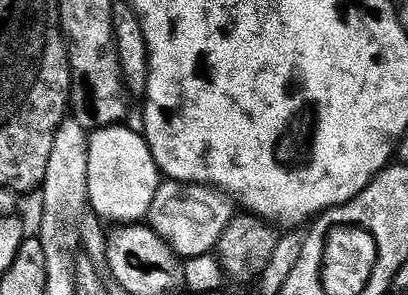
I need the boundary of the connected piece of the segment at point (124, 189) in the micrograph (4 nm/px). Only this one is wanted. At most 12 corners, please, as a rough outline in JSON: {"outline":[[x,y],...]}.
{"outline":[[90,134],[88,206],[106,224],[149,219],[160,171],[145,137]]}

